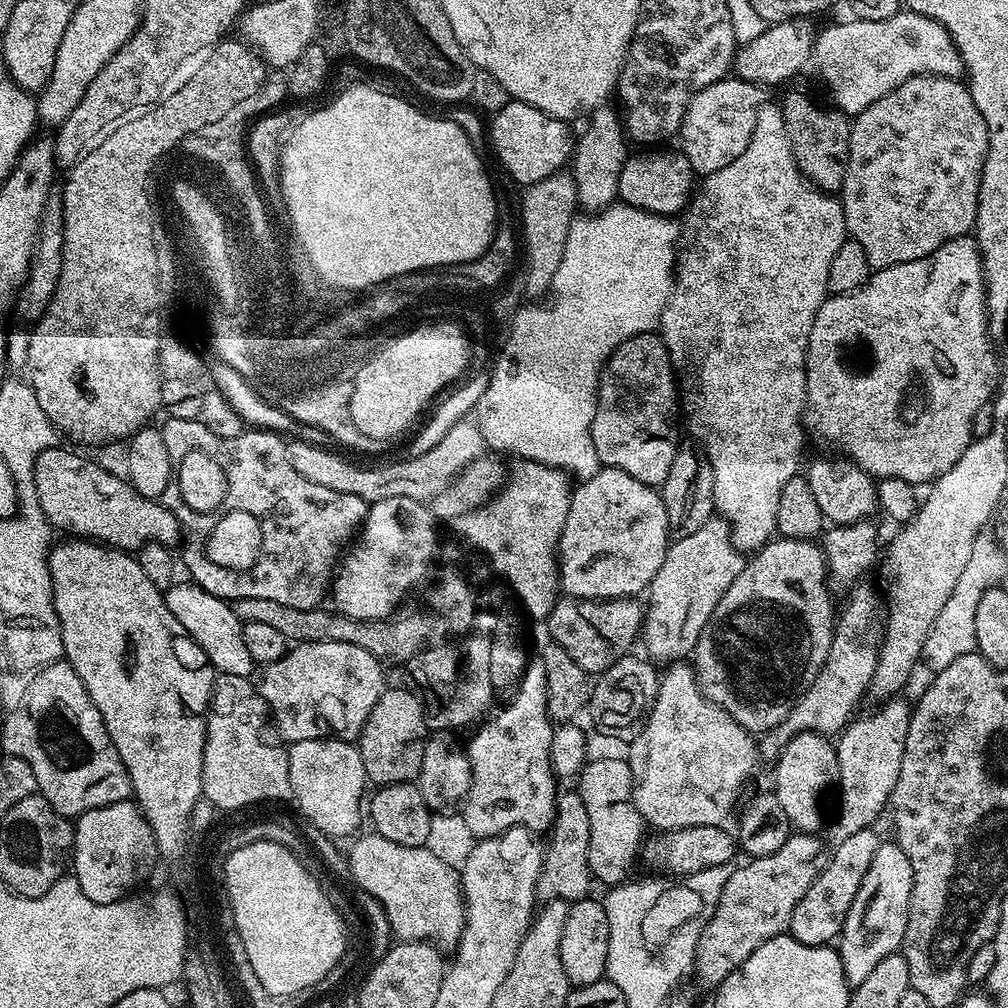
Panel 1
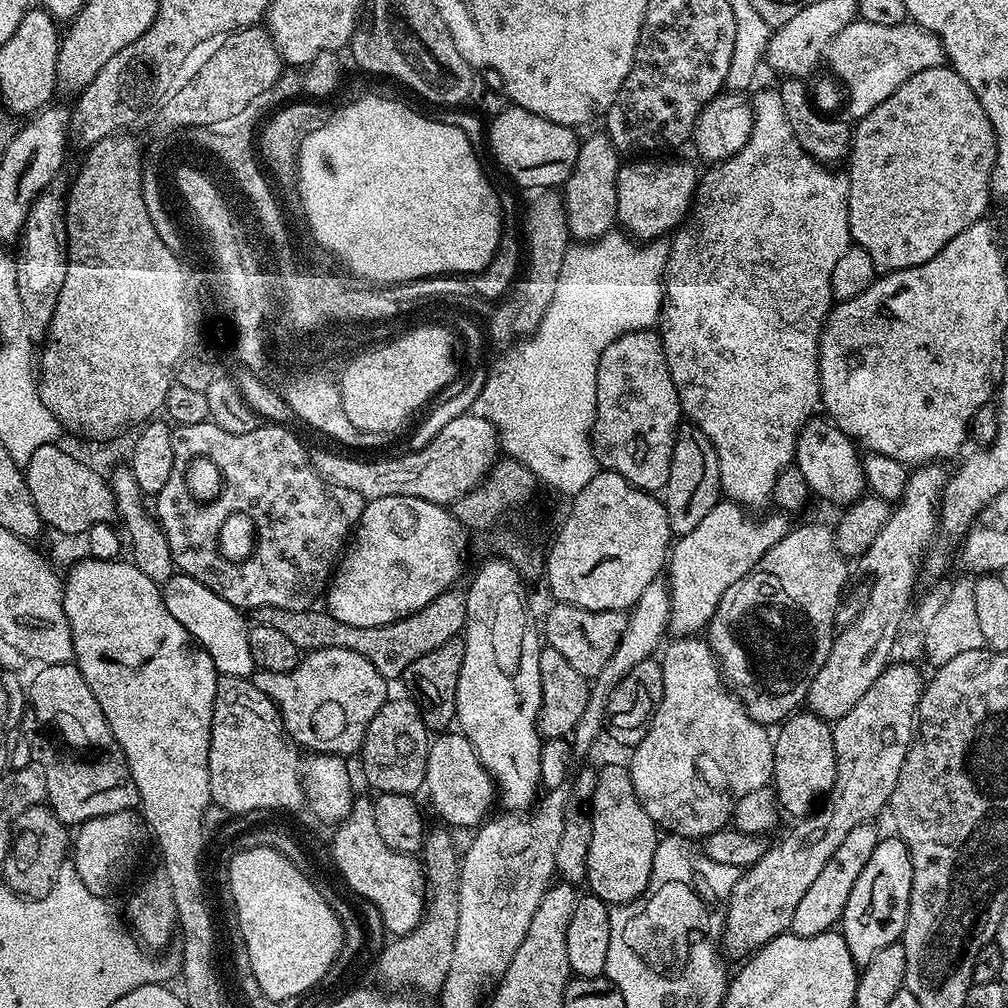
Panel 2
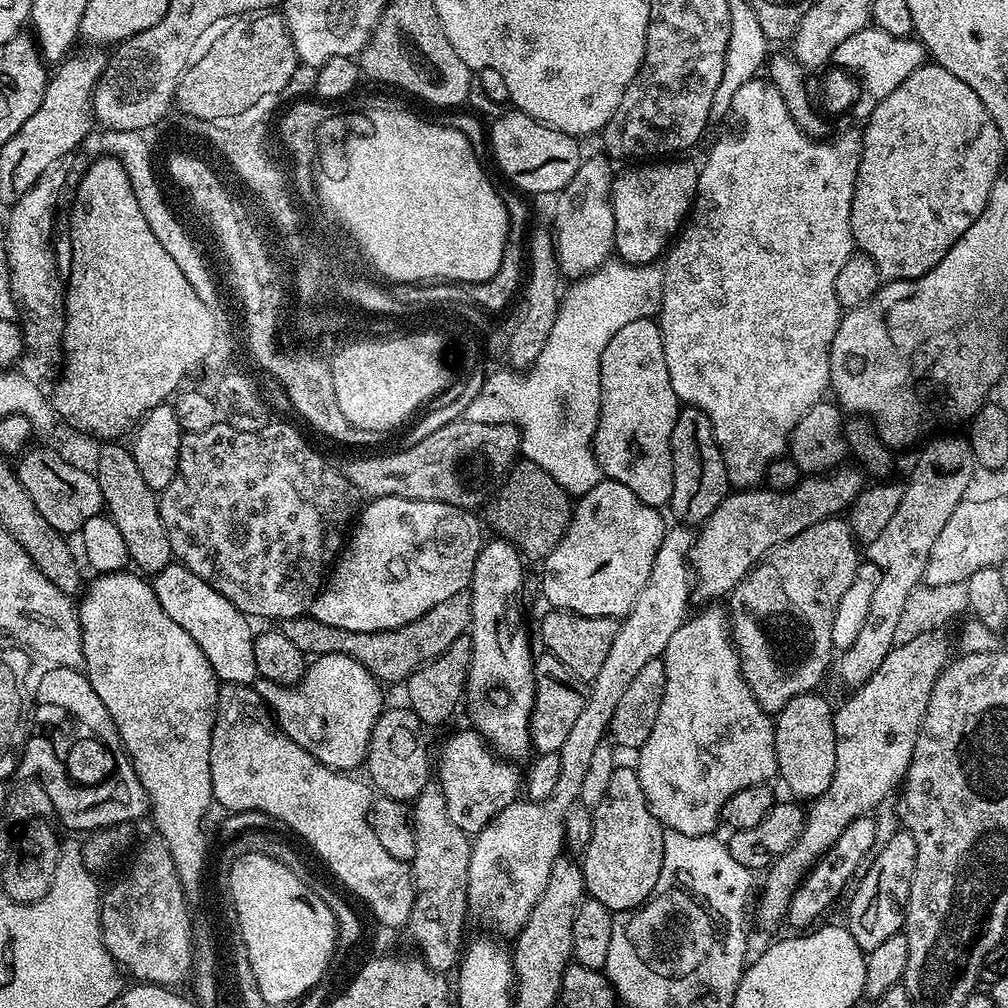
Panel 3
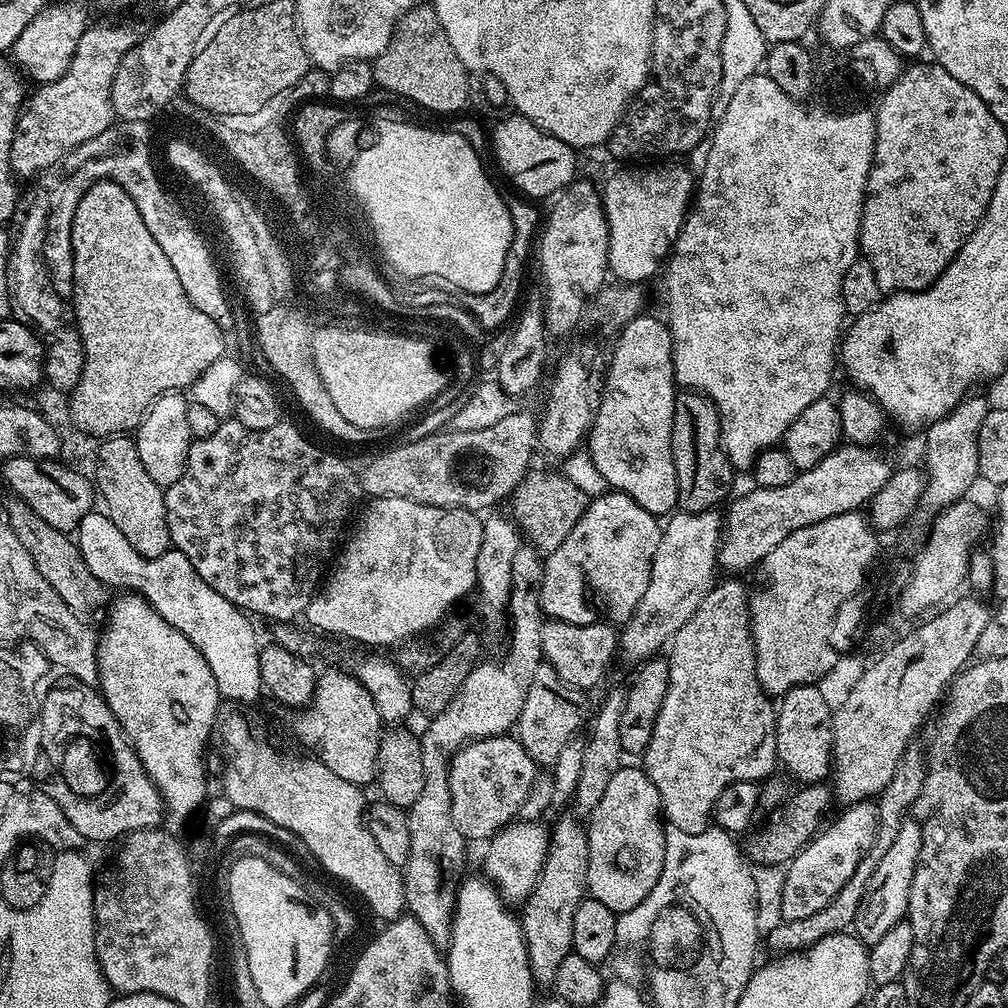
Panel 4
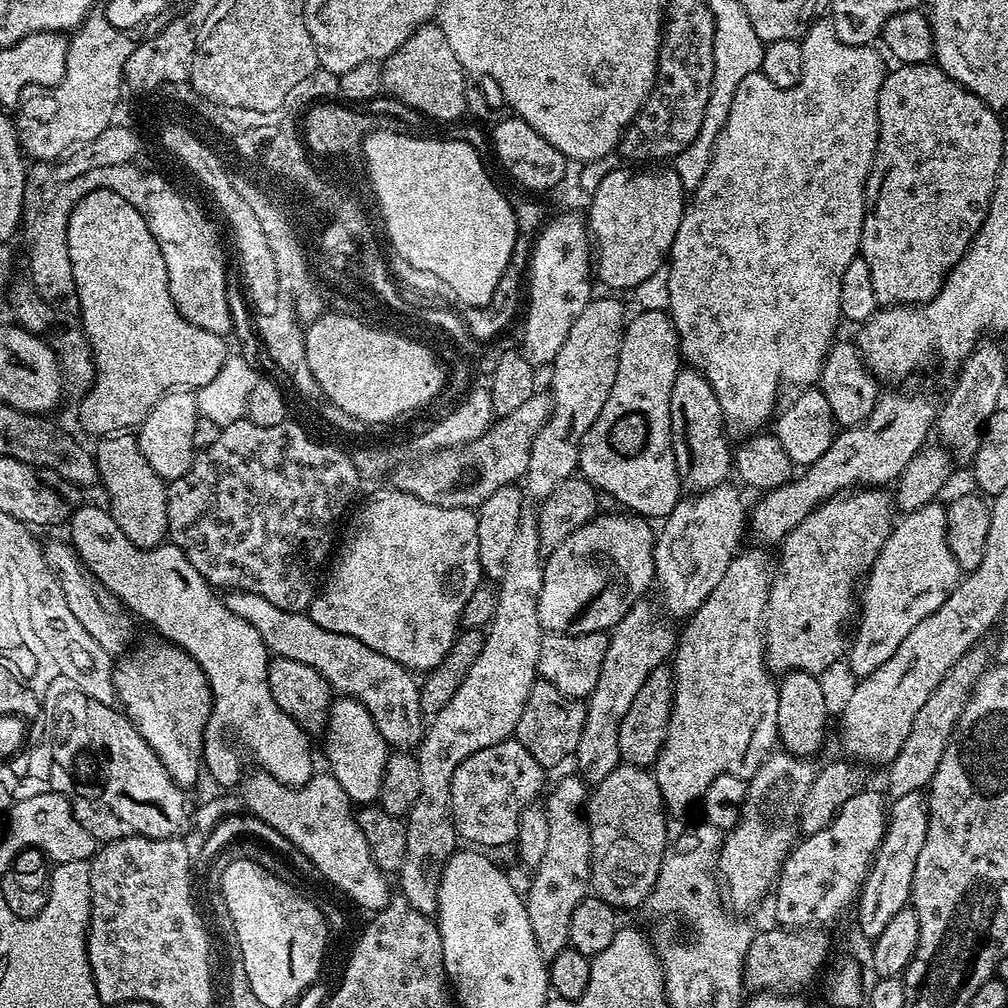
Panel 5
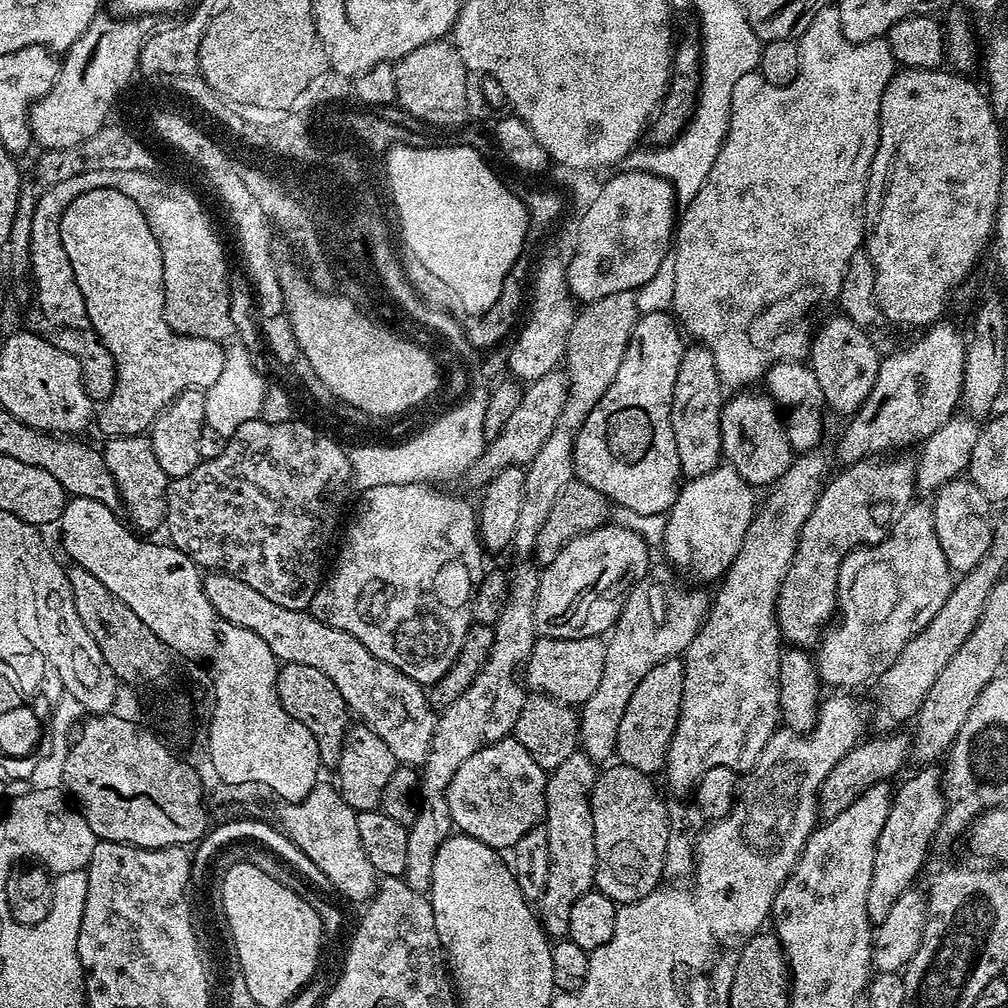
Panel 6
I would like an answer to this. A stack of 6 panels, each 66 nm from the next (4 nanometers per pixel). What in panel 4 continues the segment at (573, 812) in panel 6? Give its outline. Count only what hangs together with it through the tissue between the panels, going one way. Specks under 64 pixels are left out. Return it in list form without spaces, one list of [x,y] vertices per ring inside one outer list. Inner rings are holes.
[[[569,814],[569,816],[562,817],[556,825],[551,825],[548,853],[546,854],[544,868],[540,871],[540,877],[534,886],[534,890],[522,904],[524,916],[522,912],[520,925],[524,931],[524,941],[526,942],[526,950],[528,951],[528,961],[530,962],[532,978],[536,981],[537,985],[555,985],[558,966],[562,962],[562,958],[566,958],[566,954],[572,951],[574,910],[586,899],[586,889],[588,887],[588,883],[586,882],[587,869],[588,830],[575,815]]]

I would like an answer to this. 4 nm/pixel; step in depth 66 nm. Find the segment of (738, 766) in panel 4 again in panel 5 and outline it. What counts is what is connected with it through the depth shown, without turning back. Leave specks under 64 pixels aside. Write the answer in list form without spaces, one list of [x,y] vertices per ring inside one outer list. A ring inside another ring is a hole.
[[[755,546],[749,552],[741,551],[730,562],[730,566],[726,566],[726,574],[722,574],[722,582],[718,582],[718,586],[714,586],[714,590],[710,590],[710,598],[706,598],[706,602],[702,602],[702,606],[697,612],[687,617],[688,624],[679,633],[676,642],[676,651],[670,660],[670,667],[674,677],[672,686],[672,713],[670,714],[670,722],[666,730],[666,738],[662,750],[658,754],[654,765],[654,775],[658,782],[658,790],[664,799],[664,807],[669,813],[684,812],[692,803],[703,801],[706,790],[710,786],[710,782],[714,782],[714,778],[718,778],[722,774],[734,774],[735,776],[743,776],[751,778],[753,774],[764,764],[770,753],[777,747],[778,737],[778,684],[774,679],[773,673],[768,671],[768,662],[764,658],[764,608],[768,604],[768,587],[772,585],[772,577],[774,575],[774,560],[767,556],[765,549]]]

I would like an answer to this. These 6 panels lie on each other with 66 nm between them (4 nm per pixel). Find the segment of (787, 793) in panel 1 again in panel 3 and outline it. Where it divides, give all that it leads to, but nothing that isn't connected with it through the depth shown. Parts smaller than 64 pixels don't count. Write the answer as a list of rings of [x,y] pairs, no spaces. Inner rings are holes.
[[[815,691],[802,694],[798,698],[790,698],[782,711],[775,713],[774,723],[774,750],[776,751],[776,771],[779,779],[784,779],[784,784],[796,797],[804,802],[811,802],[824,793],[834,778],[834,762],[836,761],[836,735],[834,734],[833,705],[828,705],[824,696],[816,696]]]

